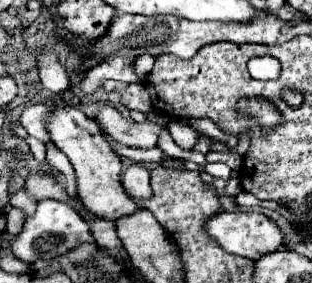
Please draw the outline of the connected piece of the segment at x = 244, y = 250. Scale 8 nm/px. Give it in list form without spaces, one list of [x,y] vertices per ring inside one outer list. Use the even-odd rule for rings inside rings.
[[[219,211],[203,223],[203,229],[223,251],[233,253],[233,255],[241,255],[241,257],[247,257],[247,259],[253,259],[253,261],[283,245],[281,229],[273,221],[269,221],[263,213],[257,213],[257,211],[249,211],[249,213]]]

